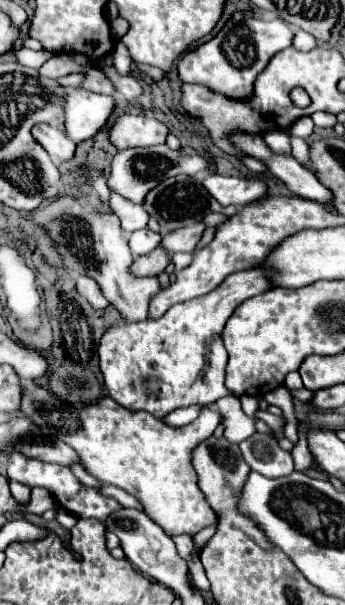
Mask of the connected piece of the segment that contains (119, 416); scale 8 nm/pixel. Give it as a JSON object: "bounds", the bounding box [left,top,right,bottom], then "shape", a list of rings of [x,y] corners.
{"bounds":[21,385,221,535],"shape":[[[23,385],[23,395],[21,395],[21,409],[23,415],[27,415],[31,421],[39,423],[39,427],[43,427],[43,431],[47,431],[47,435],[55,435],[57,439],[65,441],[67,445],[71,445],[79,457],[83,467],[97,477],[101,483],[107,485],[117,485],[125,491],[129,491],[131,495],[135,495],[143,507],[145,513],[165,529],[165,533],[169,535],[181,535],[181,533],[189,533],[195,535],[201,529],[205,529],[207,525],[215,523],[215,513],[209,507],[203,491],[199,491],[197,485],[197,475],[191,467],[191,451],[197,443],[201,443],[203,439],[211,437],[213,431],[217,429],[217,425],[221,423],[221,413],[213,407],[203,407],[199,417],[185,425],[185,427],[169,427],[165,425],[161,419],[155,419],[151,413],[147,411],[127,411],[123,409],[119,403],[115,403],[109,395],[101,395],[97,401],[93,403],[63,403],[59,401],[49,389],[33,385],[27,387]]]}

